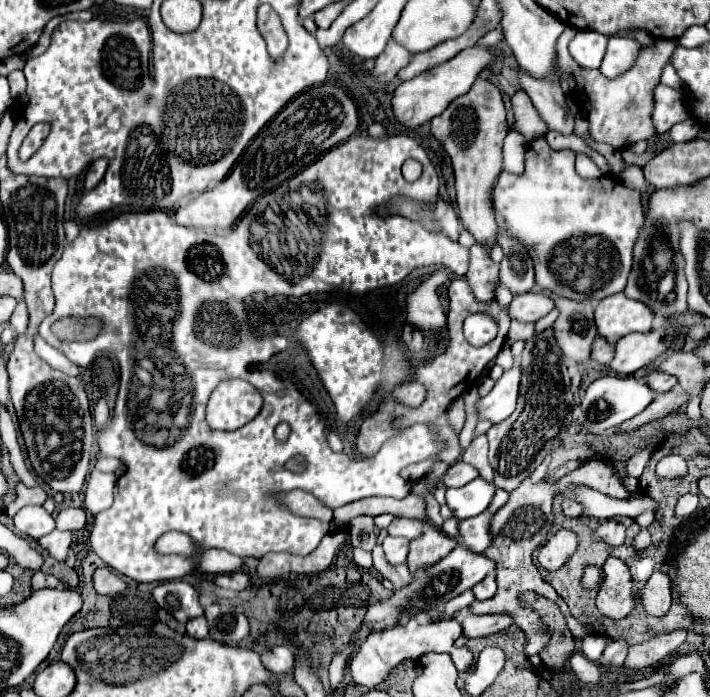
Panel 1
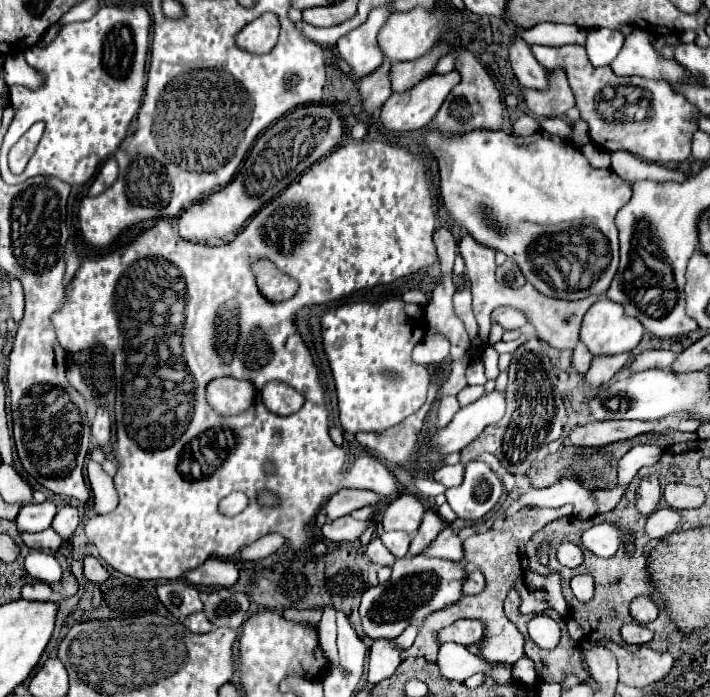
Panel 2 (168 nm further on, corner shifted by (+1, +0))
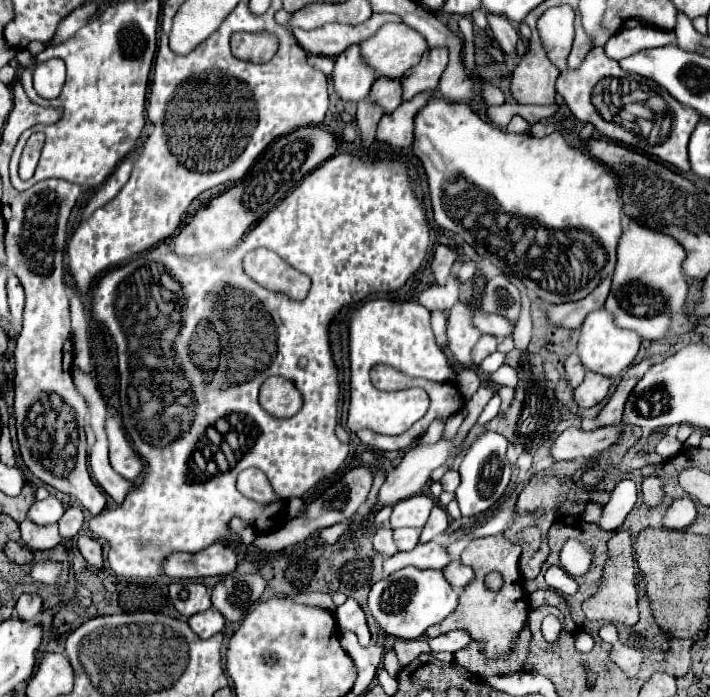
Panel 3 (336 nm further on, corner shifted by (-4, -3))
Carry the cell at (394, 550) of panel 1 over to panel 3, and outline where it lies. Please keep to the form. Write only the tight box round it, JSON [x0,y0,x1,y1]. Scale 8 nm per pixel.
[394,528,420,550]

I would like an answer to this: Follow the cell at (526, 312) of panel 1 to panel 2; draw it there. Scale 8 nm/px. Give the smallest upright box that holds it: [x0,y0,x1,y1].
[491,307,529,329]

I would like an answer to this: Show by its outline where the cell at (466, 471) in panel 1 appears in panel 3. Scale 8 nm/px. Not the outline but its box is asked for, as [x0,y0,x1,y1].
[440,470,460,492]

